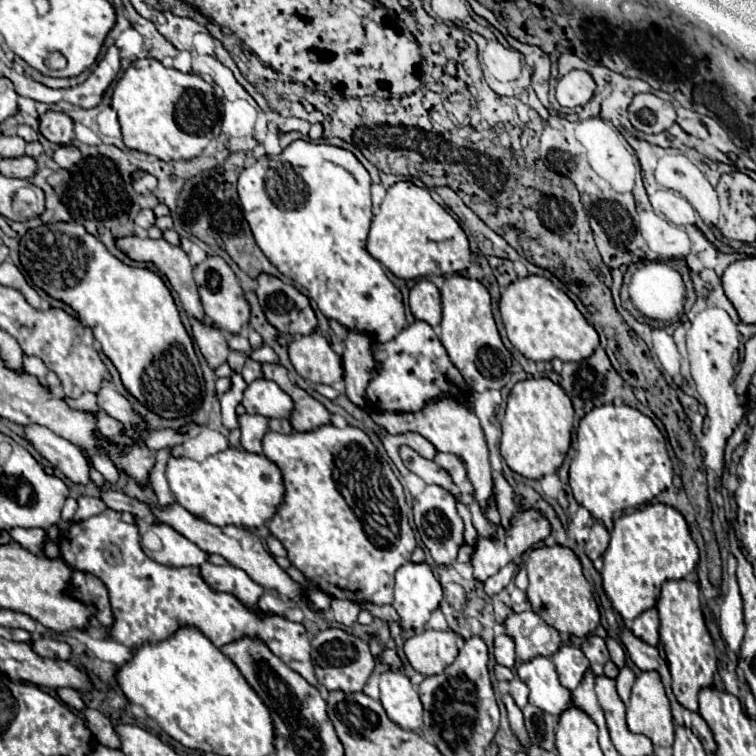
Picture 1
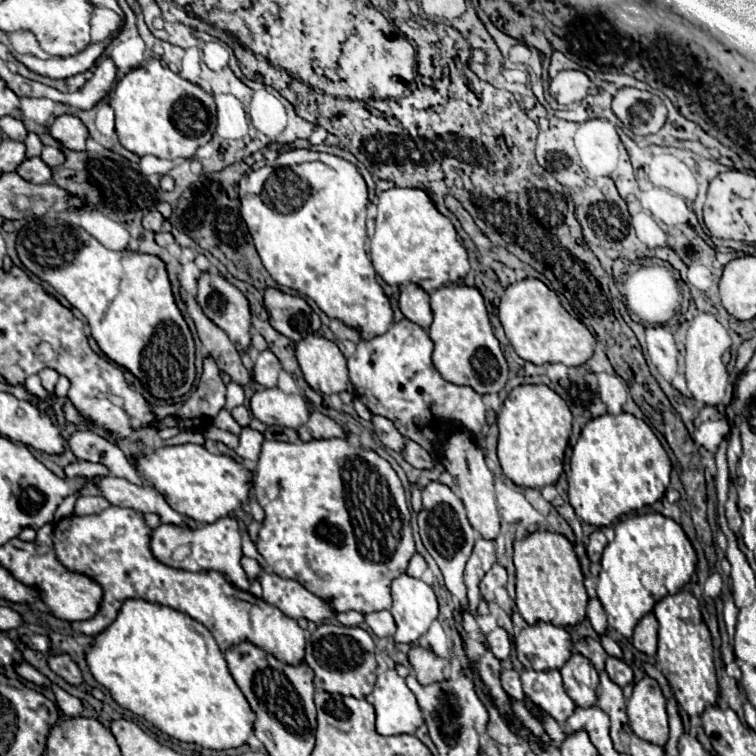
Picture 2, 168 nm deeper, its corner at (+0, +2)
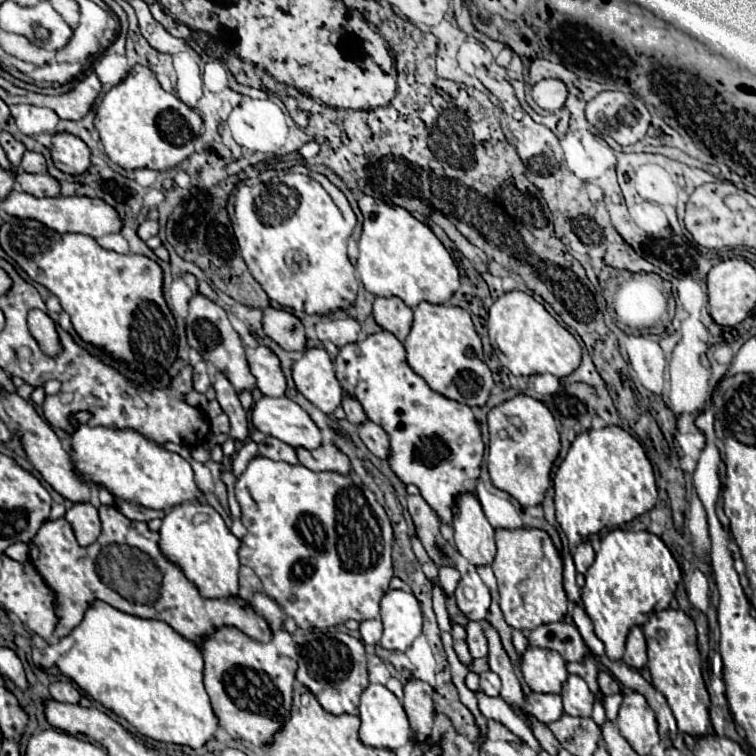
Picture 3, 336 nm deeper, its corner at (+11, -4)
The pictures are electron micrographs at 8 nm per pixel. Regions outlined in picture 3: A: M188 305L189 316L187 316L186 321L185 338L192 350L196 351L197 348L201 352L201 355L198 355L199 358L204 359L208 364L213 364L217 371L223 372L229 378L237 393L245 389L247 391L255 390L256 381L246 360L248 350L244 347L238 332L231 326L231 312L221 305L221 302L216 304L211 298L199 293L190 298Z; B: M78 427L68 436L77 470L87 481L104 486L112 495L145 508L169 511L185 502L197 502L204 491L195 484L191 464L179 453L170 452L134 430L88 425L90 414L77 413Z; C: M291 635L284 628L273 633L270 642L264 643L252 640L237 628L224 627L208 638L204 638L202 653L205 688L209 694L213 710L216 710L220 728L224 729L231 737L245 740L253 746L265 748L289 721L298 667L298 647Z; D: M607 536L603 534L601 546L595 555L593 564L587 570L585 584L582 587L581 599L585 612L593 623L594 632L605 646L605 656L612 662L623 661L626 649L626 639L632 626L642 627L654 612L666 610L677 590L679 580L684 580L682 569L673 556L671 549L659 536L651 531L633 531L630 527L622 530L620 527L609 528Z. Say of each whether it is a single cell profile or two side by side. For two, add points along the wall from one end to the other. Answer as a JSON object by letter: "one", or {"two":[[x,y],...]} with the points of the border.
{"A":"one","B":"one","C":"one","D":"one"}

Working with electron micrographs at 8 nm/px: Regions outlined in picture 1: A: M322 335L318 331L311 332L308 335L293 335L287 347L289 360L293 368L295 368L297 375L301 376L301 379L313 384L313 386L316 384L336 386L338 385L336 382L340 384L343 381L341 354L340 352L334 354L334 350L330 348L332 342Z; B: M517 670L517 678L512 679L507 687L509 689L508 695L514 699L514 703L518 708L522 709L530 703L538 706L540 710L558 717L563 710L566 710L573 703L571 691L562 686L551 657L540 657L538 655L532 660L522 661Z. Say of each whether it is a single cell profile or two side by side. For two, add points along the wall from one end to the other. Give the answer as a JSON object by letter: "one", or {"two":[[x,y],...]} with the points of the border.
{"A":"one","B":{"two":[[518,676],[528,688],[528,703]]}}

